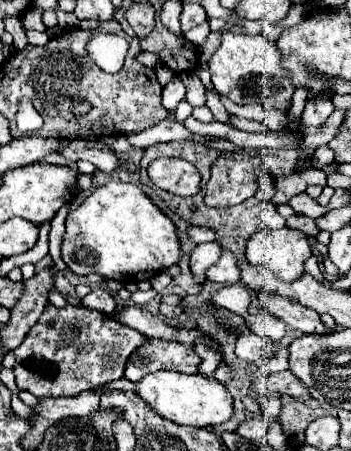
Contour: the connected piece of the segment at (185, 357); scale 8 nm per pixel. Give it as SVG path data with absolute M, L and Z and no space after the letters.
M149 340L141 348L133 352L127 362L125 378L139 382L145 374L157 370L173 370L183 374L197 374L201 358L187 344L165 342L165 340Z

